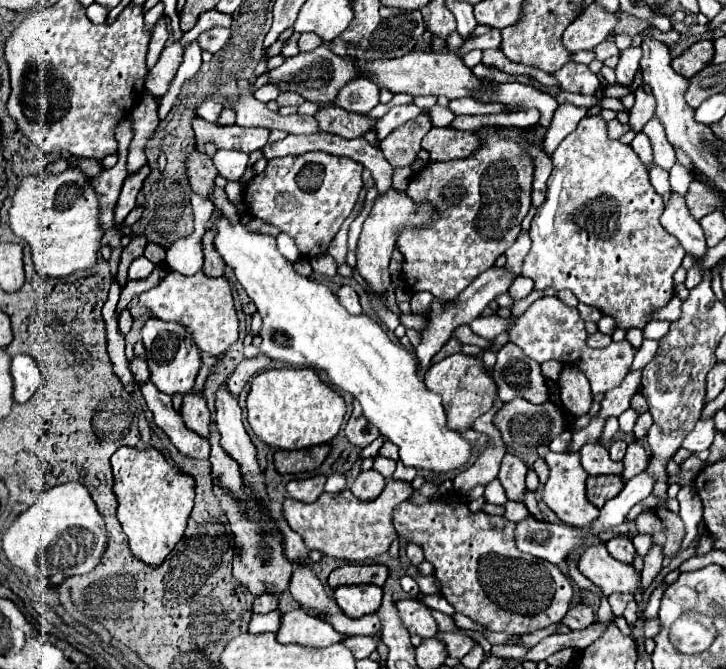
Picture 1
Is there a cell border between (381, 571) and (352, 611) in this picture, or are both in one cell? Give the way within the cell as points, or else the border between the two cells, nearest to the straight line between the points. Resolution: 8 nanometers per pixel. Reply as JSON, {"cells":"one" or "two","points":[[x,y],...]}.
{"cells":"two","points":[[333,590],[336,590],[338,587],[343,586],[363,584],[372,584],[383,588]]}

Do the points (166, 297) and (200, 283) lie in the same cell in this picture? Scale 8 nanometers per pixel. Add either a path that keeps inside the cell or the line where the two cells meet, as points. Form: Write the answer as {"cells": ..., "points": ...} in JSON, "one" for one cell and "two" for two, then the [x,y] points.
{"cells":"one","points":[[185,294]]}

